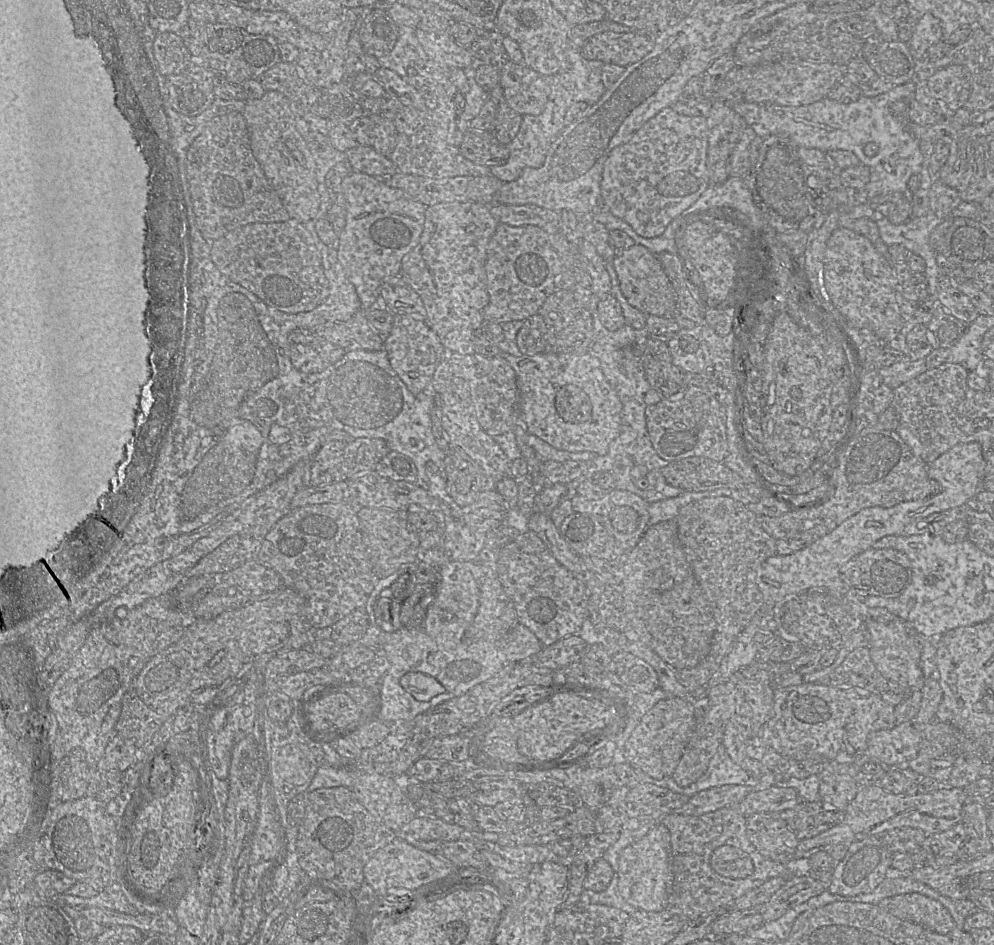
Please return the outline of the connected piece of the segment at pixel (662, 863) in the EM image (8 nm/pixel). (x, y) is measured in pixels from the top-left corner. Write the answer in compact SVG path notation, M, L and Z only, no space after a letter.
M657 822L644 837L621 851L618 865L619 893L628 904L650 912L667 908L673 884L671 835L668 828Z

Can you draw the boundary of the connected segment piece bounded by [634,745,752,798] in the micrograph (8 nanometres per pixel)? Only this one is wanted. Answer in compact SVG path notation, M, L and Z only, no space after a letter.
M721 745L710 760L705 774L689 786L681 787L672 777L655 779L639 768L634 768L640 783L652 783L667 788L673 792L684 794L690 798L695 794L713 787L723 785L750 785L750 775L734 763L727 750Z

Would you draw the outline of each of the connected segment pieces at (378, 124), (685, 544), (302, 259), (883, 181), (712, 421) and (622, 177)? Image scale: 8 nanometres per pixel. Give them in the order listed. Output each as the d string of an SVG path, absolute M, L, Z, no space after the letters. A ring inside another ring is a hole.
M371 115L353 120L348 127L359 145L371 147L385 157L389 158L396 146L398 132L393 120Z
M717 496L717 497L708 497L708 498L702 498L699 500L695 500L690 502L689 504L685 505L682 507L676 517L676 524L677 524L677 530L678 530L678 539L680 542L680 545L686 555L686 559L688 563L690 564L693 574L701 587L702 591L705 594L705 597L707 601L709 602L714 619L716 621L716 629L715 633L712 639L712 644L710 651L708 655L695 667L692 668L686 668L682 670L675 670L676 672L676 679L678 680L679 683L682 684L684 688L687 689L688 691L688 698L685 698L686 700L691 700L691 702L694 705L694 701L696 699L699 699L698 697L702 697L704 694L706 694L707 690L707 683L711 679L711 677L717 672L717 670L720 667L721 661L723 658L731 651L732 646L739 636L739 634L745 629L745 627L750 623L752 618L756 615L756 613L762 608L764 605L763 597L759 591L759 588L756 583L756 574L757 574L757 569L760 566L762 562L764 562L767 558L773 557L777 555L777 546L776 546L776 539L771 537L768 533L766 533L759 523L757 522L757 516L751 512L746 505L743 503L727 496Z
M295 219L252 223L211 242L210 257L218 270L268 306L290 314L308 312L328 296L321 256L305 226Z
M913 79L899 86L894 86L886 93L874 97L861 96L851 103L840 103L825 97L811 104L801 106L783 106L770 102L725 102L744 120L746 126L757 131L762 139L769 134L788 138L799 147L819 149L823 152L847 150L853 152L861 164L870 170L870 180L863 188L868 199L890 192L905 193L909 178L920 174L924 156L919 140L906 130L906 124L896 119L890 106L900 99L914 97L918 82ZM874 142L879 146L878 153L869 157L864 152L866 144ZM889 162L892 172L885 170L883 163Z
M689 385L656 404L647 405L645 418L652 446L667 462L692 456L723 462L728 455L725 407L707 388Z
M670 107L662 109L627 141L616 146L609 153L604 162L601 179L601 199L604 208L627 222L644 238L662 235L669 223L695 203L709 187L707 148L706 117L682 115Z

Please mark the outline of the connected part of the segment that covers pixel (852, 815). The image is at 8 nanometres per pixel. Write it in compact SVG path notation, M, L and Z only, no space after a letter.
M875 784L862 786L845 810L842 822L812 838L800 840L793 859L809 859L819 851L828 851L840 843L852 843L868 835L884 834L890 830L911 827L922 830L926 837L949 830L962 822L962 808L968 799L967 789L942 786L939 790L912 796L887 792Z

